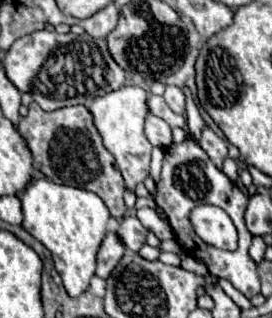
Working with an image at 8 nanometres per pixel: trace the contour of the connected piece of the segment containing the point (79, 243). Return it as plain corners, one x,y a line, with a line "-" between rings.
47,178
33,180
21,194
23,204
23,228
35,236
51,254
63,286
69,296
81,296
89,288
89,280
97,268
97,250
105,238
109,210
105,202
83,188
53,184

